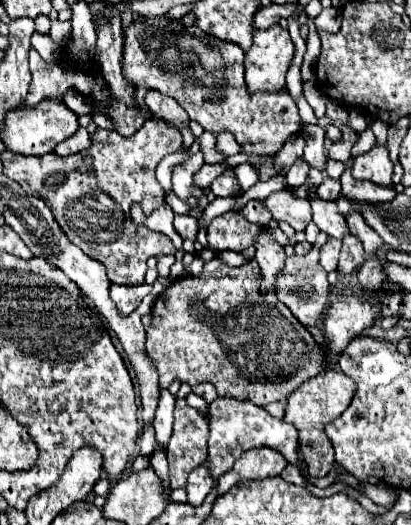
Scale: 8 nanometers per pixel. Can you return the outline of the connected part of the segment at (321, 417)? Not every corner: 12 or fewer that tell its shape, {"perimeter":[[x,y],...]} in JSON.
{"perimeter":[[327,368],[287,398],[313,478],[335,462],[323,426],[347,410],[357,386]]}

